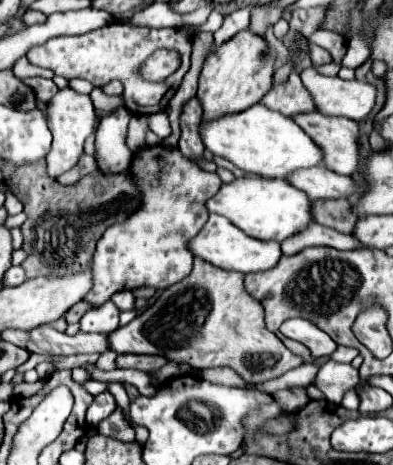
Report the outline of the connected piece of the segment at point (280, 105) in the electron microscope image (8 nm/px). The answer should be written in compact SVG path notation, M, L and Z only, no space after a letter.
M294 71L290 73L288 81L286 83L280 83L280 85L274 85L264 97L262 97L262 103L272 109L272 111L278 111L286 117L290 115L296 115L296 113L308 113L308 111L314 111L314 103L312 103L312 97L310 93L304 89L302 81L300 81L300 75Z

